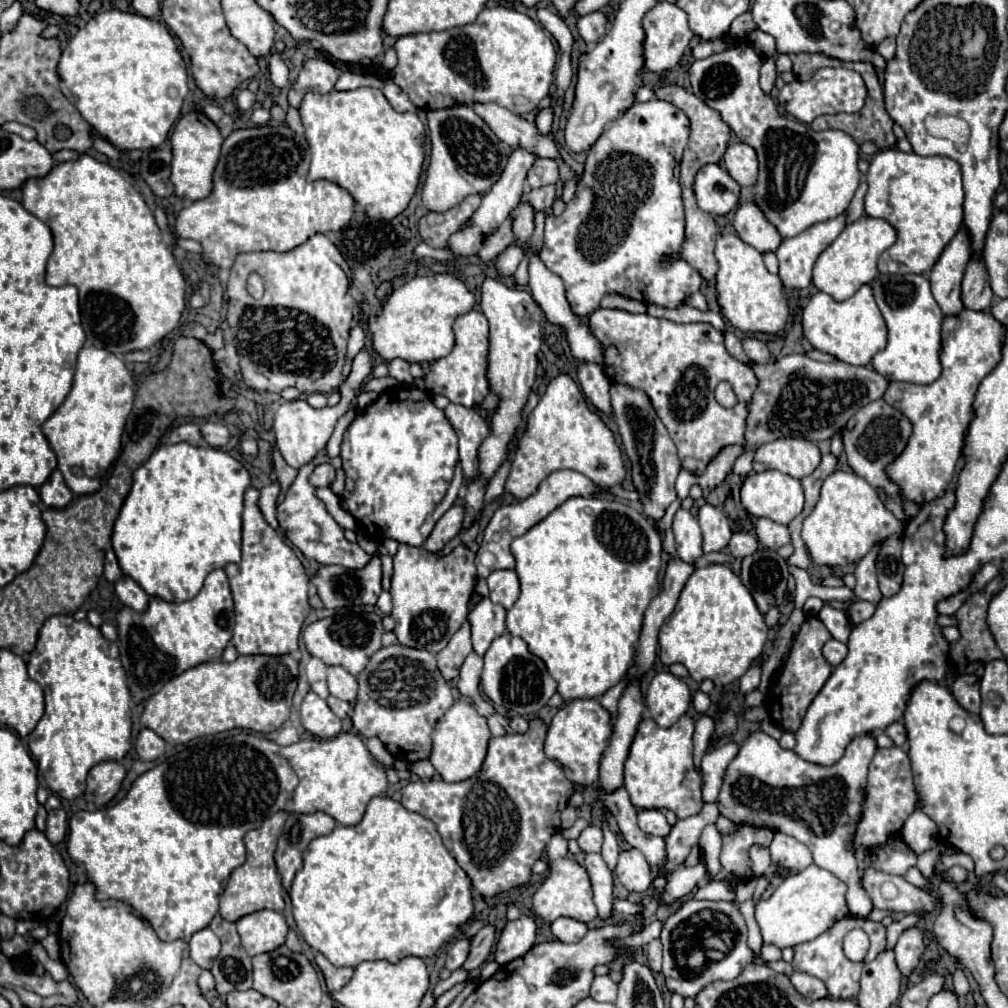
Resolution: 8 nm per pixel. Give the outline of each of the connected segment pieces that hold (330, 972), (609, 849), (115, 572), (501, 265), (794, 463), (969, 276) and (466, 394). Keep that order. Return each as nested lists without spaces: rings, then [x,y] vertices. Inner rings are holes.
[[[322,953],[316,955],[316,965],[320,967],[324,979],[326,979],[326,987],[330,993],[334,991],[340,991],[354,975],[354,969],[352,967],[334,967]]]
[[[602,819],[602,831],[604,831],[604,845],[602,845],[602,853],[600,853],[600,855],[602,855],[602,859],[606,861],[608,869],[614,873],[616,863],[618,863],[618,853],[620,853],[618,839],[616,839],[616,835],[610,831],[606,819]]]
[[[110,549],[110,551],[106,551],[106,563],[104,563],[104,577],[110,581],[110,583],[114,583],[116,579],[120,579],[120,575],[122,575],[122,569],[120,569],[120,565],[118,565],[118,559],[116,559],[116,555],[114,555],[114,551]]]
[[[513,245],[501,252],[495,262],[500,277],[514,275],[520,261],[523,259],[523,251],[520,247]]]
[[[776,439],[756,449],[754,471],[778,469],[794,479],[804,479],[820,465],[820,457],[818,445],[808,439]]]
[[[972,259],[962,279],[962,303],[970,311],[988,311],[992,305],[992,289],[982,261]]]
[[[468,311],[460,315],[454,321],[454,335],[456,345],[450,355],[438,359],[430,373],[424,377],[426,389],[432,395],[444,395],[452,403],[474,407],[478,401],[482,401],[488,395],[488,379],[486,379],[486,367],[488,367],[488,321],[480,311]]]

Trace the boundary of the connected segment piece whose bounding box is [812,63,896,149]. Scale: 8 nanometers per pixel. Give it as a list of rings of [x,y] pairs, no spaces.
[[[854,63],[854,67],[860,67],[860,73],[864,75],[864,81],[868,85],[868,99],[866,99],[864,109],[854,113],[854,115],[824,115],[824,117],[818,117],[812,123],[812,129],[838,129],[838,131],[848,133],[858,145],[872,141],[878,149],[890,149],[890,147],[896,145],[896,137],[894,137],[894,131],[892,131],[894,123],[884,109],[884,93],[882,93],[882,85],[878,83],[876,71],[872,69],[870,63]]]

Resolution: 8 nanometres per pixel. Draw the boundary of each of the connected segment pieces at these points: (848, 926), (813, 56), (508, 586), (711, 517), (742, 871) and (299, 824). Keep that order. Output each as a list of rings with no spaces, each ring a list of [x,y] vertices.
[[[844,917],[838,923],[834,923],[834,927],[830,927],[826,933],[822,933],[820,937],[812,939],[810,943],[802,943],[798,947],[794,947],[794,959],[792,959],[792,967],[796,971],[804,971],[810,973],[814,977],[818,977],[820,981],[824,981],[826,989],[828,989],[828,997],[832,999],[856,999],[858,991],[860,991],[860,975],[862,975],[862,963],[852,963],[844,957],[842,951],[842,939],[848,931],[852,929],[862,929],[868,933],[870,937],[870,951],[866,955],[864,961],[874,961],[878,957],[880,951],[884,951],[886,947],[886,927],[882,923],[874,923],[870,919],[858,919],[858,917]]]
[[[792,53],[790,59],[794,63],[794,75],[798,79],[810,79],[814,71],[818,71],[820,67],[840,67],[842,65],[840,61],[828,59],[820,53]]]
[[[500,569],[500,571],[492,571],[488,581],[488,589],[490,589],[490,599],[506,609],[510,609],[518,595],[520,595],[520,583],[518,583],[518,575],[514,569]]]
[[[708,503],[704,507],[700,507],[698,523],[700,523],[702,535],[704,535],[704,553],[722,551],[728,545],[732,531],[730,531],[728,519],[720,507],[714,507]]]
[[[738,825],[736,833],[722,835],[722,853],[720,853],[720,873],[710,877],[706,875],[704,881],[724,881],[724,883],[740,883],[752,877],[752,861],[746,855],[750,847],[768,847],[772,843],[774,831],[766,827],[754,825]]]
[[[320,811],[312,815],[288,815],[274,857],[286,891],[290,891],[296,871],[302,869],[302,853],[308,843],[320,835],[328,835],[334,827],[336,821]]]

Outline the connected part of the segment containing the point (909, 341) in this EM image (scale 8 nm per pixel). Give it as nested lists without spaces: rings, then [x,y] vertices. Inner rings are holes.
[[[884,275],[872,283],[876,305],[888,327],[888,345],[874,355],[874,369],[888,381],[928,385],[940,377],[940,327],[944,315],[932,297],[930,281],[924,275]]]

